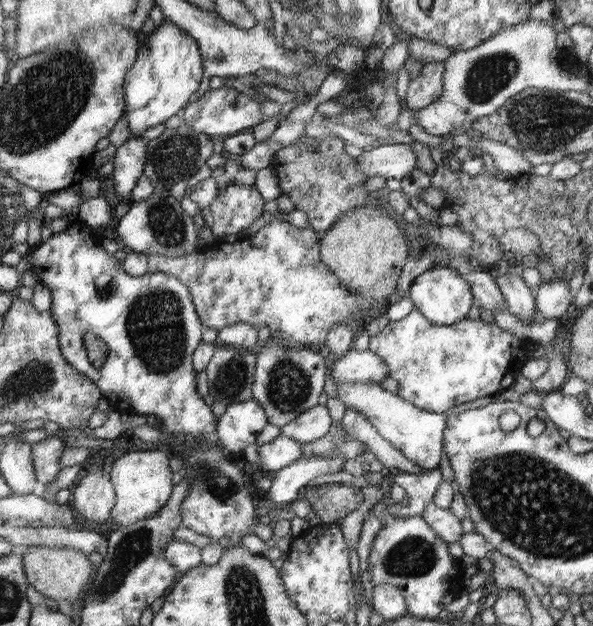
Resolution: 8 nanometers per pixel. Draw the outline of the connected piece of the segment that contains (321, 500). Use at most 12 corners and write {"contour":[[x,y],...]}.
{"contour":[[325,483],[305,490],[318,523],[336,523],[362,504],[360,489]]}

